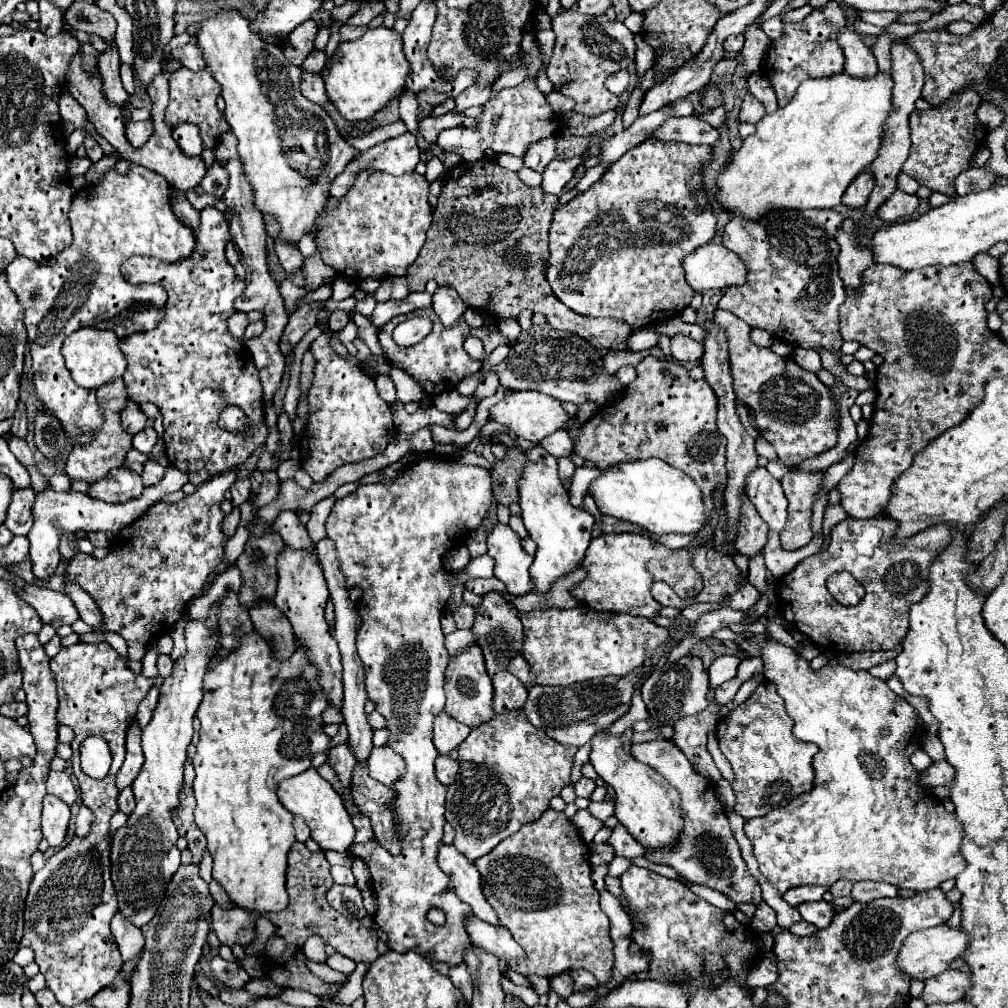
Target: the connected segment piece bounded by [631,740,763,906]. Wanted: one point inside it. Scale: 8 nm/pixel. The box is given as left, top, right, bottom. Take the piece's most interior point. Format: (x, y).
(706, 853)

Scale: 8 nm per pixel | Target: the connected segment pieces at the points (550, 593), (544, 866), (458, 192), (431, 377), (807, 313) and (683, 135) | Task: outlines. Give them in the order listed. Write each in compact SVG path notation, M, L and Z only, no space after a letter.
M579 567L569 575L553 582L553 586L547 592L537 592L518 596L514 599L514 607L519 612L530 612L537 608L559 608L559 610L571 609L579 605L579 602L571 595L571 589L587 575L583 567Z
M547 810L537 822L523 826L517 834L505 838L497 844L485 858L479 858L475 866L481 872L481 886L487 902L497 912L501 924L513 934L517 944L525 950L525 962L507 964L511 970L523 976L557 976L561 972L571 972L583 968L591 972L599 984L607 984L613 968L613 942L609 936L609 918L599 906L599 892L591 882L589 848L581 840L575 824L555 810Z
M477 160L477 162L461 162L455 170L449 172L447 182L443 186L443 194L433 212L431 228L427 230L427 242L421 248L417 262L413 262L407 270L409 290L423 292L427 280L435 278L439 286L451 286L459 292L461 300L475 308L485 310L493 318L499 314L501 318L519 316L525 308L533 312L541 312L547 316L547 322L557 330L567 330L589 340L593 346L607 350L627 350L625 342L631 334L631 326L617 318L585 318L581 314L573 314L561 300L555 298L549 282L547 282L547 236L553 210L557 208L557 196L543 194L539 186L525 186L515 172L505 172L493 160Z
M429 306L429 308L415 310L415 312L411 312L411 314L413 314L413 316L429 316L429 318L433 320L433 330L429 332L429 336L425 336L419 344L413 344L413 346L407 346L407 348L397 346L397 344L393 342L391 334L393 334L393 330L395 330L397 324L401 324L401 322L405 322L405 320L409 318L409 314L401 314L401 316L395 316L393 320L389 320L389 322L381 328L381 332L379 332L379 344L381 344L381 348L383 348L383 354L385 354L387 364L393 364L393 366L397 366L397 368L409 372L409 376L413 376L413 378L421 384L423 392L425 392L427 396L431 396L431 398L435 398L435 396L439 396L439 394L443 394L443 392L451 392L463 378L467 378L467 376L479 372L479 362L477 362L477 360L471 360L469 354L467 354L465 348L463 348L465 338L477 336L477 338L485 344L485 352L487 352L487 354L491 354L491 352L493 352L497 346L501 346L501 344L507 344L507 346L513 344L513 342L507 340L501 332L489 332L489 326L487 326L487 324L483 324L483 326L479 326L479 328L471 328L463 318L461 318L461 322L457 322L457 326L445 328L445 326L441 326L441 320L437 318L437 314L433 312L431 306Z
M775 210L775 212L769 212L759 222L747 222L747 220L737 218L733 214L731 216L731 222L727 224L727 228L723 232L723 244L745 262L745 266L747 266L749 272L747 272L747 284L745 286L741 286L741 288L735 288L733 286L733 288L727 288L725 290L723 298L719 300L719 308L733 312L743 322L747 322L751 328L767 330L773 338L783 340L783 342L787 342L791 346L799 346L799 348L823 348L823 350L827 350L827 352L831 352L831 354L837 356L841 352L841 344L843 344L843 338L839 334L839 306L845 302L845 288L843 288L843 282L841 282L841 278L837 274L839 268L837 268L837 260L835 260L837 254L839 254L839 244L835 242L835 232L839 230L841 222L843 222L843 218L835 210Z
M687 116L687 118L669 118L669 122L663 122L653 132L653 138L665 140L665 142L685 142L685 144L707 144L715 146L719 142L721 134L711 124Z

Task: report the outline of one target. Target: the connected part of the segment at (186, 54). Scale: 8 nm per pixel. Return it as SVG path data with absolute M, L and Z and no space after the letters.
M185 44L181 48L177 48L175 52L175 58L181 60L181 64L189 70L203 70L205 68L205 62L203 62L203 54L201 54L201 48L197 44Z

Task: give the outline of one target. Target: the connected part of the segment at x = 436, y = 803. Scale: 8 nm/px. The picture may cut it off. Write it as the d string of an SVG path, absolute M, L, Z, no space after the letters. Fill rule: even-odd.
M431 456L427 460L421 460L413 466L409 466L399 478L395 478L395 482L391 486L385 486L385 484L367 484L367 486L359 486L353 494L341 498L335 502L333 506L333 512L329 514L325 526L327 526L327 538L333 540L335 544L335 550L337 550L337 558L339 558L339 566L341 566L341 572L346 579L347 589L353 587L361 588L363 590L363 596L359 600L359 616L361 616L361 626L357 630L357 654L363 662L363 668L365 668L365 686L367 686L367 696L369 700L375 704L375 710L379 714L385 716L387 720L387 730L389 730L389 740L387 740L387 746L391 750L395 750L403 760L405 760L405 774L393 784L393 790L395 790L395 798L391 802L391 808L393 808L393 814L395 814L395 824L397 824L397 836L401 840L401 854L399 856L389 856L385 850L375 850L373 846L373 854L369 854L369 860L373 862L367 862L367 852L363 854L363 860L373 876L373 890L377 894L377 902L379 902L379 908L375 912L375 922L379 924L379 928L387 934L387 942L389 942L389 948L395 950L395 952L417 952L421 956L431 956L431 960L435 962L447 962L449 966L457 966L463 962L463 950L469 946L469 934L465 932L465 926L463 926L463 920L471 914L471 908L461 902L453 890L453 884L449 882L449 878L443 874L443 870L439 868L437 864L437 850L439 850L439 842L441 842L441 836L443 836L443 824L445 824L445 818L443 818L443 812L445 812L445 786L435 778L435 770L433 770L433 762L437 758L437 750L431 742L433 738L433 720L437 718L437 714L441 714L443 706L445 706L445 692L443 692L443 674L445 674L445 668L449 664L449 654L447 654L447 648L445 648L445 636L441 632L441 624L439 624L439 618L441 618L441 612L447 604L447 598L453 590L455 584L465 584L467 580L471 578L491 578L493 576L493 564L487 564L487 576L471 576L471 574L457 574L457 576L451 576L449 572L443 570L443 562L441 562L441 554L445 554L445 550L449 548L449 542L451 538L455 538L455 534L461 534L463 526L466 526L466 531L476 530L482 524L482 520L485 518L489 508L493 504L493 496L491 496L491 476L489 476L489 470L485 468L477 468L477 466L463 466L459 464L459 460L451 458L451 456ZM431 908L441 908L445 910L445 916L447 916L447 922L443 926L435 926L427 920L427 912Z

